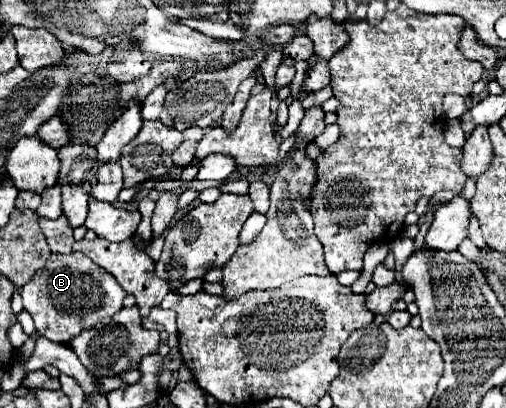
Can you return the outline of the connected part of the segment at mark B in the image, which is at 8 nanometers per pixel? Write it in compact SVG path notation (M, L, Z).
M84 253L50 255L46 267L36 271L32 281L22 287L24 309L32 315L36 331L54 343L68 343L72 335L118 313L124 297L126 291L118 281Z

